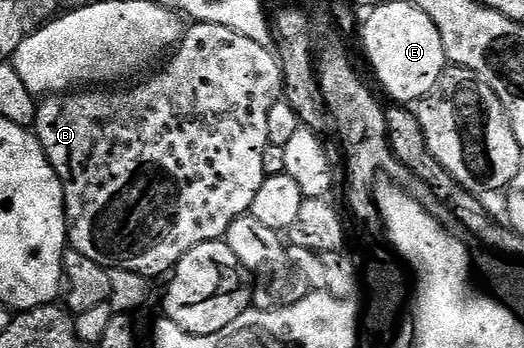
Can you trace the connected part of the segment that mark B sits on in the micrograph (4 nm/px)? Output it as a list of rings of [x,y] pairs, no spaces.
[[[193,22],[188,29],[184,31],[183,37],[177,43],[175,49],[168,55],[169,63],[162,68],[158,74],[150,73],[146,82],[141,82],[138,86],[133,86],[130,90],[121,90],[125,88],[85,88],[80,92],[66,92],[64,94],[55,94],[46,97],[44,101],[38,105],[37,120],[35,123],[35,133],[37,135],[37,143],[43,148],[43,152],[47,156],[49,166],[55,168],[55,172],[59,176],[59,180],[63,184],[63,196],[65,197],[65,224],[67,227],[67,242],[70,247],[79,252],[83,252],[83,256],[87,256],[87,260],[95,260],[95,264],[104,266],[109,270],[126,270],[127,272],[139,272],[143,276],[147,276],[150,280],[157,280],[160,274],[168,275],[176,266],[183,256],[187,256],[187,252],[191,252],[191,248],[195,248],[204,242],[215,242],[226,237],[228,229],[231,228],[232,222],[237,218],[248,215],[253,208],[255,200],[255,192],[259,192],[259,188],[263,184],[263,180],[267,176],[263,168],[263,152],[267,152],[269,147],[269,137],[267,136],[267,112],[271,112],[271,108],[275,108],[275,104],[282,97],[283,83],[281,81],[281,63],[274,51],[268,46],[257,44],[254,40],[249,40],[245,36],[241,36],[239,32],[233,32],[230,28],[225,28],[220,24],[211,24],[203,22]]]

